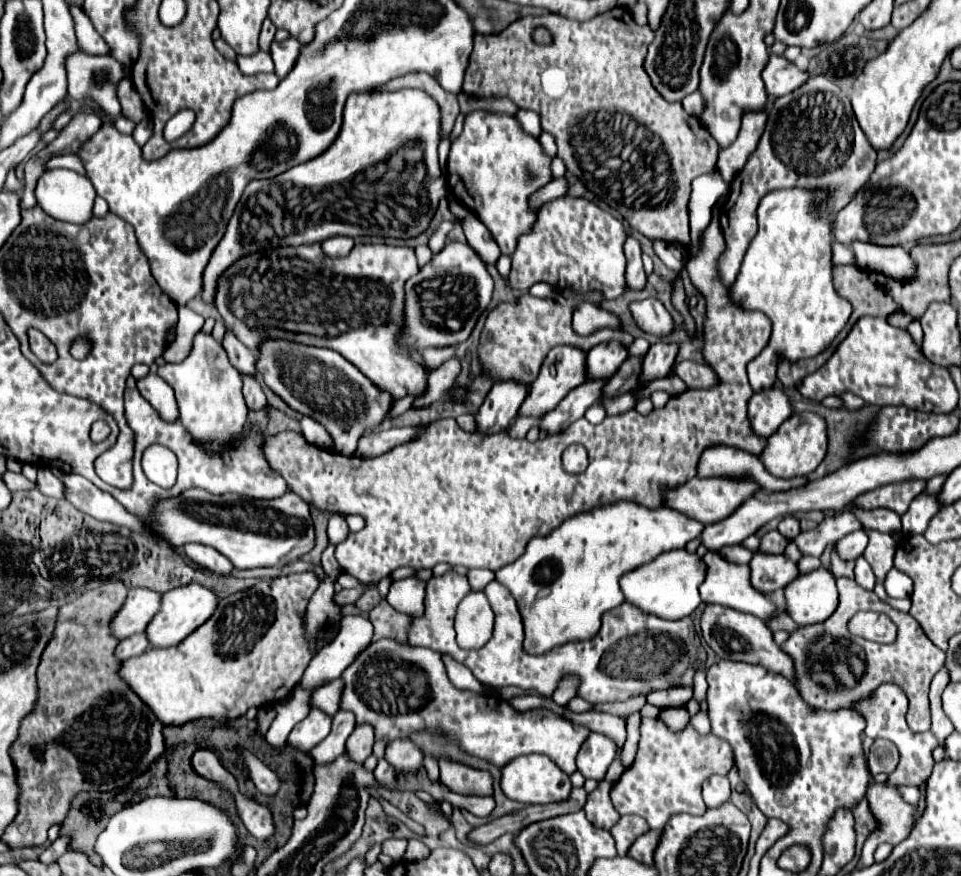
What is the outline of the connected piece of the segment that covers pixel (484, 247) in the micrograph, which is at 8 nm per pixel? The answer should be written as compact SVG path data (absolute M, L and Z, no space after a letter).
M449 201L449 211L461 223L461 227L465 231L465 237L467 237L467 243L479 253L479 257L487 265L495 265L501 251L499 251L493 235L489 233L489 229L477 219L477 215L473 215L467 207L463 207L455 201Z

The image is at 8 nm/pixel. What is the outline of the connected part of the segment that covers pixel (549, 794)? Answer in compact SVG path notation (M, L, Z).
M523 755L523 757L517 757L511 763L507 763L503 767L501 787L509 799L521 801L527 805L563 801L563 799L567 799L567 795L573 789L569 775L563 773L547 755Z

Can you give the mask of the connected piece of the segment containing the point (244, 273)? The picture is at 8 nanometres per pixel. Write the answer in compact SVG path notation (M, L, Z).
M364 236L355 239L353 251L347 257L327 257L319 243L299 247L273 247L249 253L237 259L219 277L215 289L215 309L221 313L227 329L253 351L267 337L285 337L289 341L327 347L341 353L379 389L385 389L393 399L405 395L421 395L427 387L425 371L409 357L409 347L401 347L399 331L403 331L405 283L419 273L415 249L404 246L401 239Z

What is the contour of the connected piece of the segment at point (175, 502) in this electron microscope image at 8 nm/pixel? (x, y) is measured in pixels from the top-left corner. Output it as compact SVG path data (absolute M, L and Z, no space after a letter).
M189 489L157 505L157 519L151 521L151 529L175 547L183 547L183 543L209 545L223 553L237 569L289 565L315 547L309 505L293 491L277 499L259 501L243 499L241 495L211 495L201 489Z

